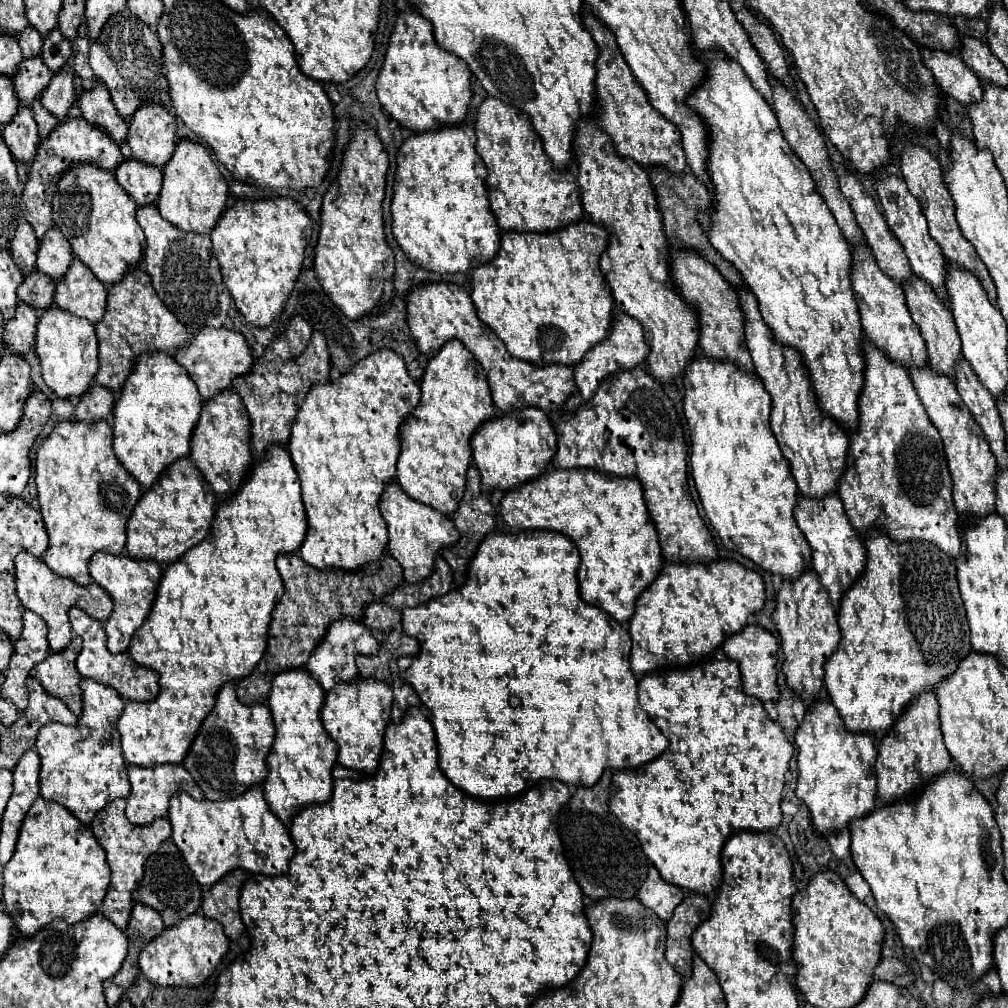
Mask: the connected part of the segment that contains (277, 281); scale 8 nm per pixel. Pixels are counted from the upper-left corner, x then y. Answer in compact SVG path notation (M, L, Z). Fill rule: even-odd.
M288 197L268 201L242 201L226 209L212 231L212 253L216 255L224 285L230 291L234 305L254 327L270 327L284 311L284 305L300 275L306 237L304 231L312 225L308 213Z

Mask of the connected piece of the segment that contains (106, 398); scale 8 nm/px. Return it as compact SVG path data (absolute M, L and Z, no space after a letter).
M96 385L96 389L92 389L92 393L88 393L88 397L84 397L84 401L78 403L76 407L76 419L78 421L106 421L112 415L114 409L114 399L116 395L110 389L104 389L100 385Z

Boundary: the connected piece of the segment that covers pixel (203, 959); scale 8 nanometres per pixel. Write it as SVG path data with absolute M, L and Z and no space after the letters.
M200 913L186 917L180 925L166 929L160 937L152 939L140 953L142 975L160 987L202 987L204 981L220 965L222 957L228 953L228 937L222 925L214 919L206 919Z

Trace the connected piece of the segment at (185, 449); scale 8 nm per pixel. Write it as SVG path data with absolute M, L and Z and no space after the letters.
M166 353L140 355L128 375L114 413L114 453L124 469L144 487L150 489L166 467L180 457L190 455L192 431L198 423L202 397L182 365Z

